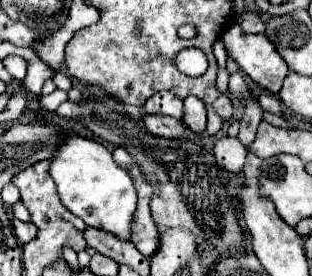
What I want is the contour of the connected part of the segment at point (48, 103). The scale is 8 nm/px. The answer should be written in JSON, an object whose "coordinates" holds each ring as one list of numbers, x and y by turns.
{"coordinates":[[55,90,49,96,41,96,41,106,47,112,55,112,59,108,59,104,65,102,65,100,67,100,67,92,65,90]]}

